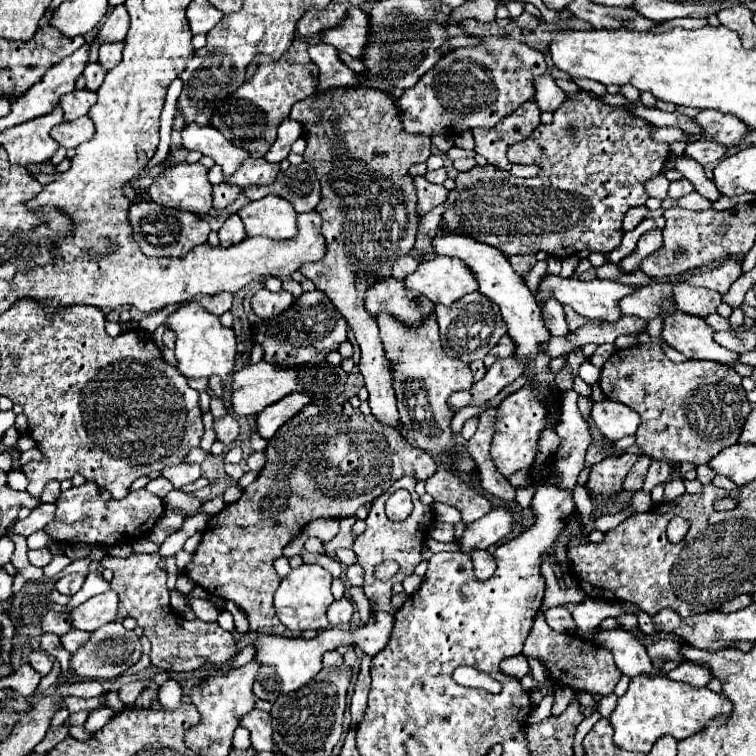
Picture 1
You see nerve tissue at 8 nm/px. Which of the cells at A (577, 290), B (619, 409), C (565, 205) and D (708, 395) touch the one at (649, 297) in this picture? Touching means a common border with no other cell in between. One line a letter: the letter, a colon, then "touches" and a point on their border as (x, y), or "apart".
A: touches (623, 298)
B: apart
C: apart
D: touches (660, 308)

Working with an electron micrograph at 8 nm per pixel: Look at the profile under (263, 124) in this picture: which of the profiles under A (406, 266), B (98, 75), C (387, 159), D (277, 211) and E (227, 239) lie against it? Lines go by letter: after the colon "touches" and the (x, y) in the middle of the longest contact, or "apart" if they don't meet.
A: apart
B: apart
C: touches (299, 101)
D: apart
E: apart

